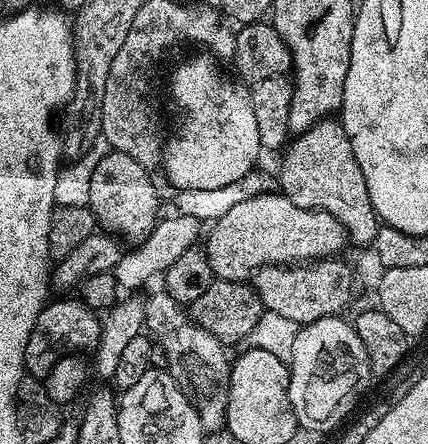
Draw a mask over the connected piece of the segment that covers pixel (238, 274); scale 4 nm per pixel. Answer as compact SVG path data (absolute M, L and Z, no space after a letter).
M278 191L261 193L247 202L235 205L218 220L212 221L203 240L207 262L219 280L248 281L260 268L269 264L304 265L315 260L327 260L347 248L343 226L331 214L317 208L295 206Z

